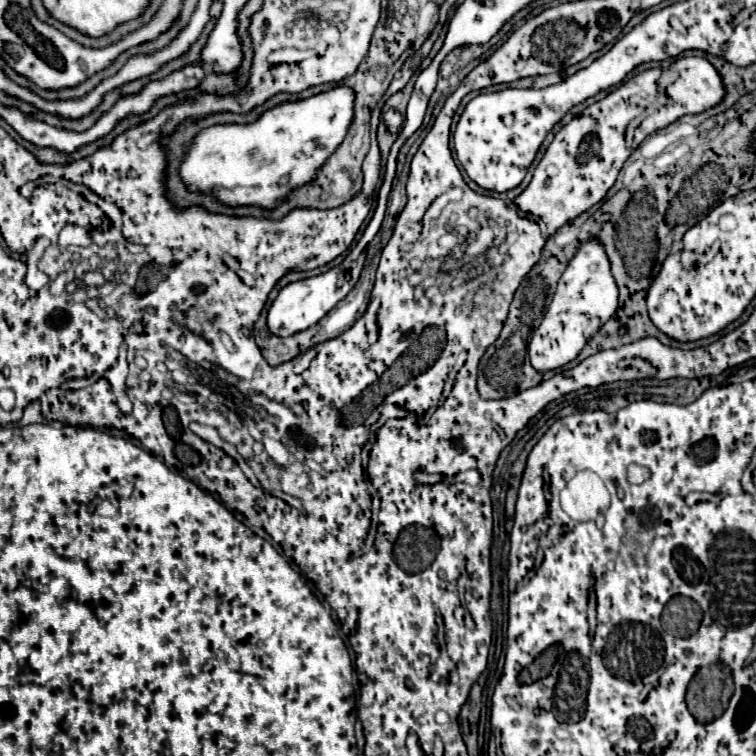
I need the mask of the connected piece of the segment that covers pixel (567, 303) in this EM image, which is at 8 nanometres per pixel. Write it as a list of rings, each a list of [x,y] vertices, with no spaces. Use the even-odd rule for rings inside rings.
[[[592,239],[578,249],[576,257],[570,261],[558,281],[554,299],[528,345],[532,367],[538,371],[550,371],[576,359],[588,339],[592,339],[592,335],[596,335],[596,331],[616,313],[616,307],[618,287],[610,273],[608,257],[604,255],[604,249],[600,247],[598,239]],[[582,283],[586,283],[584,289],[580,289]]]

